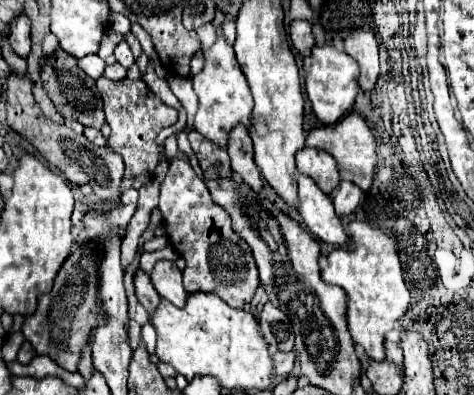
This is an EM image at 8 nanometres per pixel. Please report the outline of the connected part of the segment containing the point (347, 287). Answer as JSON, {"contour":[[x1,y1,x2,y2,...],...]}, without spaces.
{"contour":[[349,222,351,246,335,248,327,256,327,266,321,270,321,278,327,284,337,284,347,292,347,324,353,340,361,344,369,358,383,360,383,340,397,320,401,320,409,310,411,294,403,280,403,270,393,236,367,222]]}

